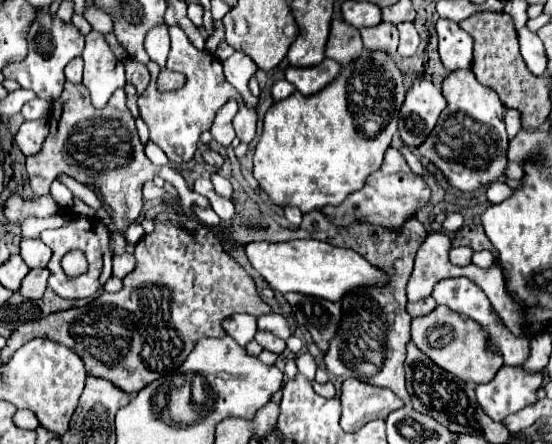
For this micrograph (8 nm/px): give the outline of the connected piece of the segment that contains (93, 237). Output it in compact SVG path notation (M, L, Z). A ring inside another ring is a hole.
M91 218L91 220L85 220L83 224L67 224L63 228L57 228L57 230L45 230L41 232L41 240L53 250L53 256L51 256L51 264L49 264L49 286L61 296L61 298L67 298L67 300L79 300L79 298L89 298L93 296L95 292L101 292L105 282L111 278L111 250L109 250L109 228L97 220L97 218ZM73 248L79 248L87 254L87 262L89 262L89 272L81 278L67 278L65 272L61 270L61 258L63 254L67 254L69 250Z

